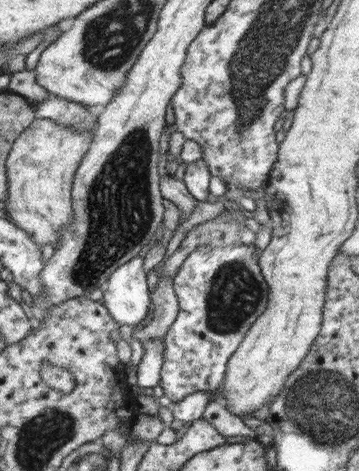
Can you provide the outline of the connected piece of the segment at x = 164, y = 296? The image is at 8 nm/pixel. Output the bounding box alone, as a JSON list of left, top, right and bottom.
[134,278,179,343]

